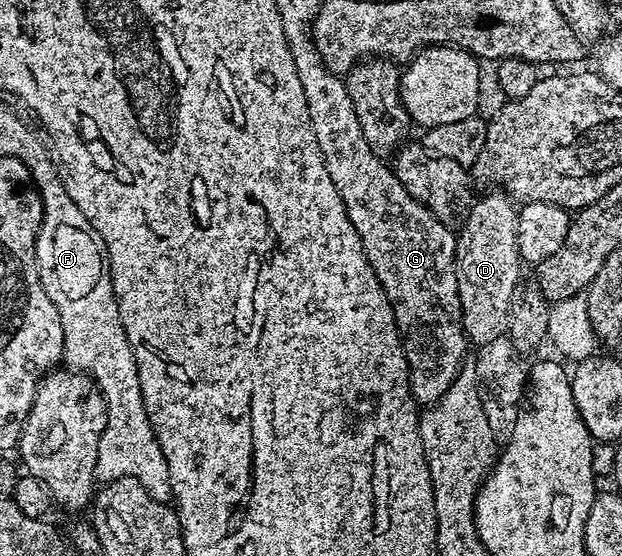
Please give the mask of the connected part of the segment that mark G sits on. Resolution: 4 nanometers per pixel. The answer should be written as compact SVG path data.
M311 33L285 38L299 71L299 83L303 83L319 151L343 199L349 221L363 243L363 251L393 308L397 334L401 336L409 368L413 400L418 406L428 407L451 387L466 360L467 338L461 325L454 230L413 199L394 170L367 147L344 80L322 65Z

